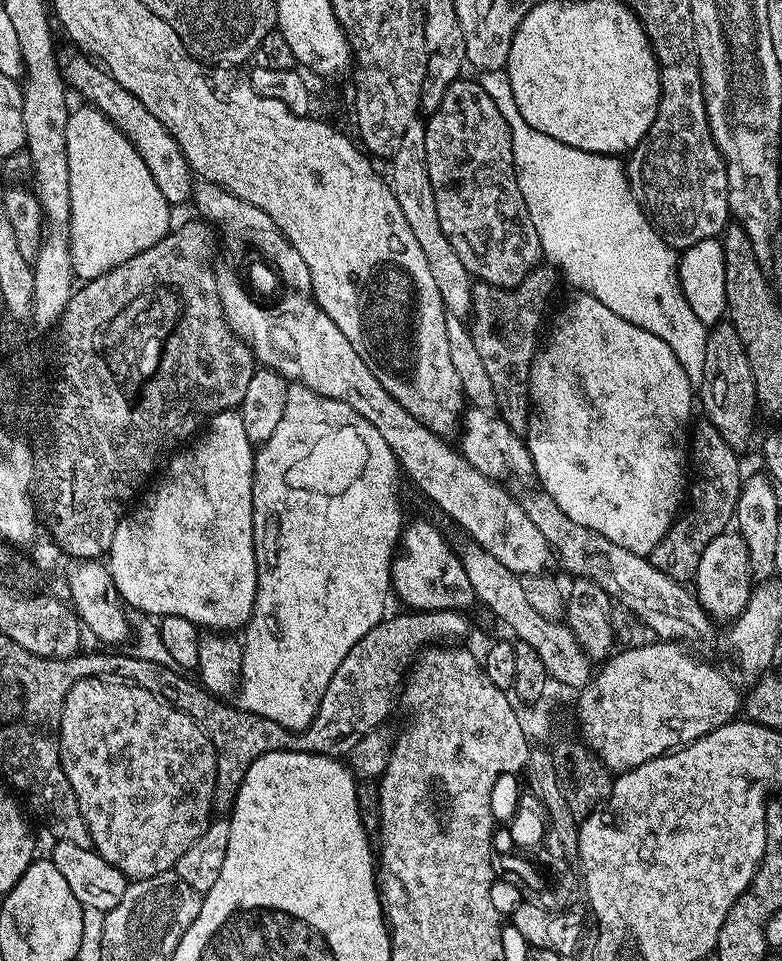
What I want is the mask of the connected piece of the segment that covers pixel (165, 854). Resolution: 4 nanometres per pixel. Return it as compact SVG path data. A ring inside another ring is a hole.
M89 678L78 682L66 694L66 702L62 706L62 718L60 719L60 761L62 770L72 787L74 798L78 802L78 810L88 827L88 833L92 839L92 848L110 866L114 866L122 875L132 880L145 880L151 876L157 876L163 872L171 872L175 869L178 858L202 838L202 834L208 829L214 816L214 801L216 798L216 751L210 742L210 738L204 729L191 720L186 713L175 708L173 704L167 704L159 696L150 694L150 690L139 688L133 684L122 684L119 680L111 678Z

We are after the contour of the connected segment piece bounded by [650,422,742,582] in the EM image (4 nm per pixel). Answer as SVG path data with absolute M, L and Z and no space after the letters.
M698 424L690 432L690 464L693 469L696 467L696 481L693 484L691 481L687 489L686 507L677 515L662 542L658 542L658 546L654 546L650 554L654 567L681 582L691 581L695 577L702 550L706 550L706 546L710 546L714 538L729 531L736 515L736 503L742 487L737 449L724 441L713 424Z

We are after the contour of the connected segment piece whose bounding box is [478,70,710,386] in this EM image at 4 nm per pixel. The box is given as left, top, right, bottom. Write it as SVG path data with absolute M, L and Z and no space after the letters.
M507 71L480 72L478 82L482 90L494 98L494 106L498 106L502 118L506 118L512 131L512 153L518 186L526 202L526 210L530 210L530 222L534 230L538 230L543 259L559 270L563 279L565 276L572 284L580 283L579 287L583 291L598 298L602 306L614 310L618 318L626 318L626 322L634 322L634 326L650 330L650 334L658 334L658 338L662 338L662 342L674 350L678 362L682 362L682 370L686 370L693 385L699 386L706 366L709 325L703 324L698 314L690 310L690 302L686 302L684 291L680 288L677 249L668 243L648 213L641 208L640 201L632 193L632 185L628 183L628 174L621 157L599 156L578 150L574 146L566 146L566 142L558 142L558 138L550 138L550 134L542 134L531 128L526 118L518 114Z

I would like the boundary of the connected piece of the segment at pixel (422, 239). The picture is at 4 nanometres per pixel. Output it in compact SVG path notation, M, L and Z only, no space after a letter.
M415 118L408 124L400 147L390 159L392 168L388 173L392 192L398 198L398 204L409 222L418 244L430 265L430 272L442 296L445 311L460 319L467 319L472 313L472 277L462 265L458 254L447 241L439 225L437 203L434 201L433 186L430 185L429 171L426 170L425 123Z

